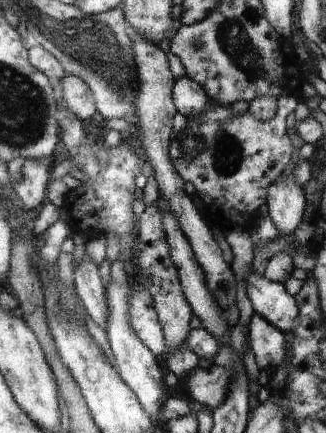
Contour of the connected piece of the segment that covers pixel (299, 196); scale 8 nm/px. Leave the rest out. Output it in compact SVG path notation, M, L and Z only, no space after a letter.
M293 175L270 186L269 205L265 208L276 230L284 236L293 236L302 224L302 215L307 207L302 187L294 182Z

